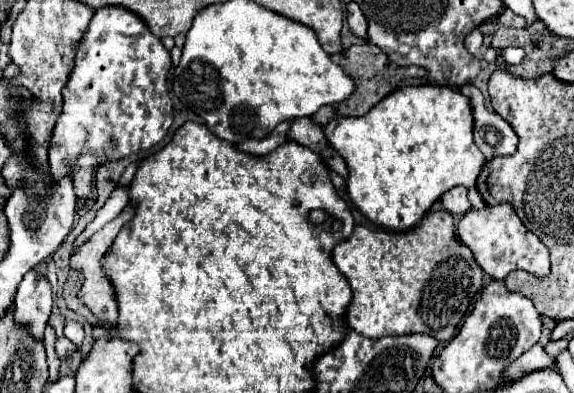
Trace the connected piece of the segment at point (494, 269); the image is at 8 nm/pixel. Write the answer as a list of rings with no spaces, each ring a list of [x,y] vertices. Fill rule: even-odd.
[[[504,202],[488,206],[484,210],[466,212],[458,224],[458,232],[462,242],[470,246],[470,250],[474,252],[474,258],[480,264],[480,268],[496,280],[504,280],[508,272],[518,269],[536,274],[538,277],[547,276],[550,272],[548,248],[540,242],[540,238],[534,232],[530,232],[524,226],[512,204]]]

